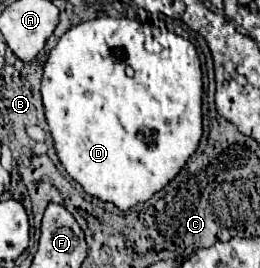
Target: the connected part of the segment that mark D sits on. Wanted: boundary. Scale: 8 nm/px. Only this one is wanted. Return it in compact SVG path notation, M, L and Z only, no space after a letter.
M136 16L135 19L115 19L115 17L97 17L79 25L69 27L65 35L57 41L57 45L49 51L49 57L43 67L43 81L41 81L41 97L43 97L43 107L45 107L45 117L55 141L57 155L65 167L65 171L79 183L83 189L107 203L113 203L121 211L133 209L137 203L147 201L153 193L161 191L185 165L189 155L197 149L199 139L203 135L201 127L201 105L203 105L203 81L201 81L201 63L197 57L197 51L193 43L185 41L183 37L171 31L166 31L162 35L158 27L150 22L151 27L142 25Z

